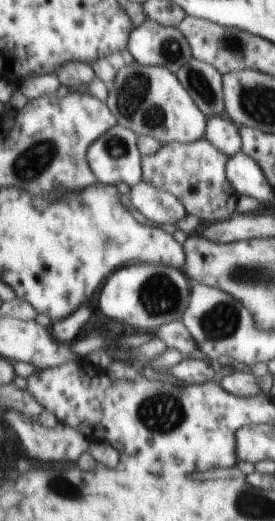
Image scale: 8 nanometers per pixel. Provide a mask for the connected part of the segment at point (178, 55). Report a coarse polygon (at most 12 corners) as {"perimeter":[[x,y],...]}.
{"perimeter":[[150,20],[132,29],[127,50],[140,65],[173,74],[192,58],[177,27]]}

